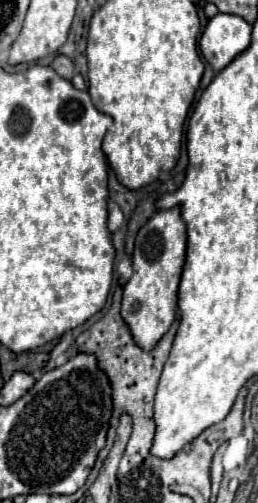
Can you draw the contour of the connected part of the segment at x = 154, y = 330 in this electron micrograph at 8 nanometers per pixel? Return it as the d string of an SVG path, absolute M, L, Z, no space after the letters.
M180 206L158 210L138 230L132 254L134 274L124 288L124 300L122 300L122 318L126 320L136 344L142 346L144 350L152 350L176 318L178 284L184 260L186 260L186 224L180 216Z

